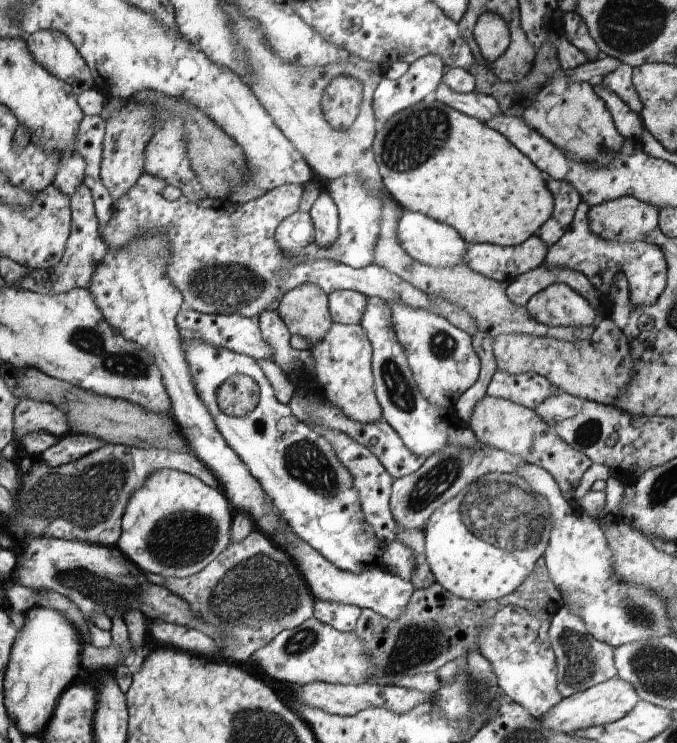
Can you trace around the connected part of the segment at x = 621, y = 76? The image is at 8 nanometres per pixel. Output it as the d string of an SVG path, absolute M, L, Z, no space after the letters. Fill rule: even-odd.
M620 63L618 68L600 78L601 84L614 94L617 94L628 106L640 116L643 109L642 99L639 97L632 82L633 68Z

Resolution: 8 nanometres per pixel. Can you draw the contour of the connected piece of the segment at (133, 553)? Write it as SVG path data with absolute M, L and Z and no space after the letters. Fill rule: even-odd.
M158 469L150 474L146 480L146 484L142 485L140 489L135 490L134 496L127 502L126 512L123 514L122 520L122 536L119 538L116 548L134 564L142 575L146 575L150 572L150 574L160 574L160 576L164 576L164 578L176 576L176 578L183 579L184 577L199 573L232 542L231 534L228 534L228 532L231 532L232 521L230 504L228 504L228 500L218 492L218 489L214 487L210 488L207 483L202 482L196 475L191 475L176 469Z

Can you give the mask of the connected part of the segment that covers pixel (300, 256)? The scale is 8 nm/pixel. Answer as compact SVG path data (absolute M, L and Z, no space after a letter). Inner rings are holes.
M340 177L334 181L328 181L325 186L326 192L331 195L332 200L339 209L339 235L336 240L327 247L321 247L316 242L305 246L300 252L285 252L285 264L291 269L300 263L313 260L332 259L359 269L373 262L374 247L379 235L379 222L386 192L382 195L368 193L362 182L357 177Z

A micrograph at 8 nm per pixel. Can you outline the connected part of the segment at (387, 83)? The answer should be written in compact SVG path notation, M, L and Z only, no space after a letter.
M429 54L409 64L407 71L397 79L392 80L385 76L384 80L376 87L375 92L375 117L378 119L378 128L381 129L381 126L384 126L384 123L397 112L420 101L424 102L428 94L436 95L439 84L443 80L444 65L438 55Z

